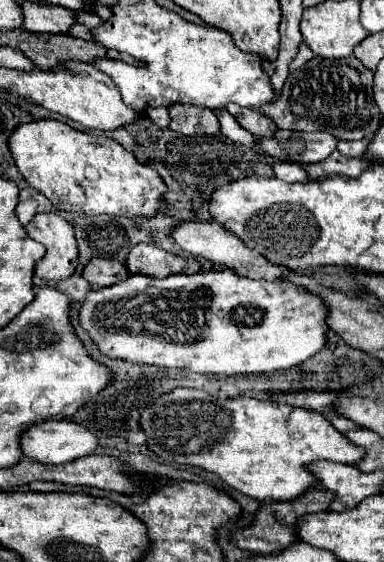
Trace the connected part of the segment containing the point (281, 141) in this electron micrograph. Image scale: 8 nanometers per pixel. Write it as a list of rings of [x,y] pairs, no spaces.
[[[276,129],[274,139],[256,139],[256,145],[268,157],[288,163],[318,163],[336,149],[336,137],[330,133],[302,133]]]

